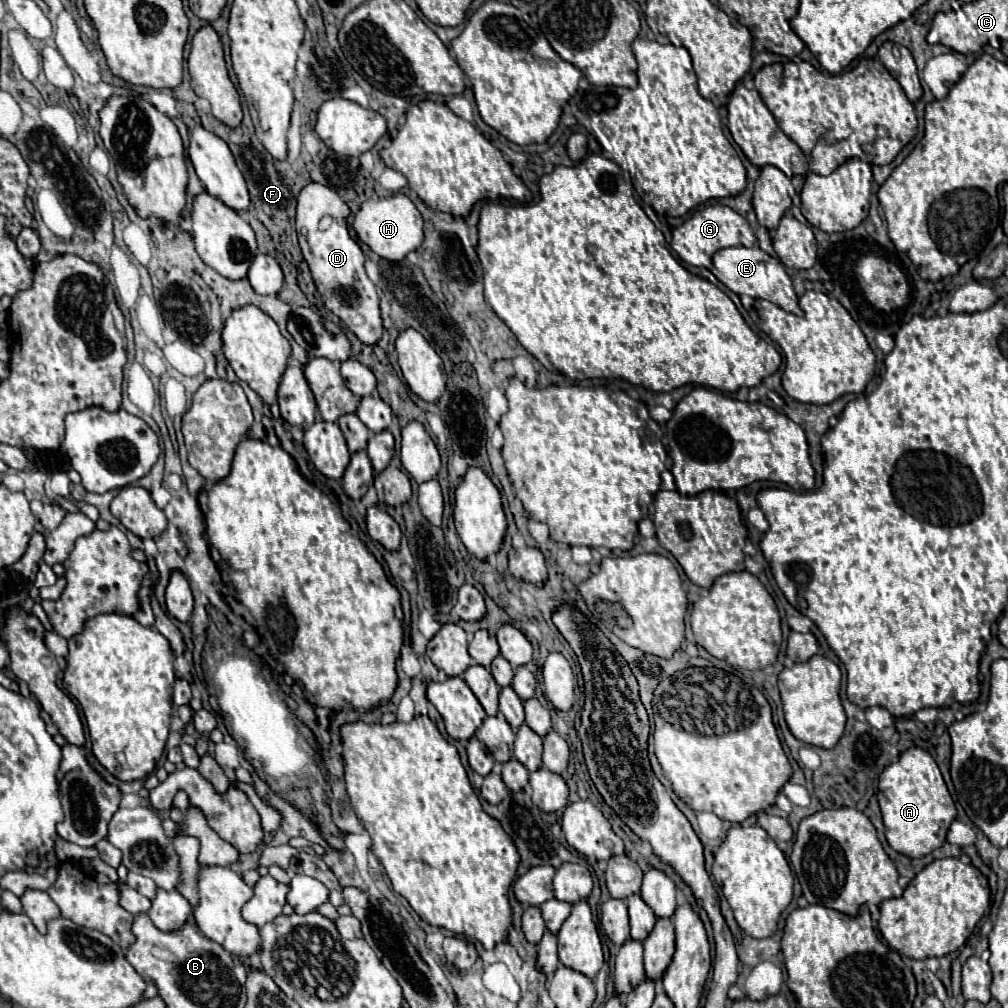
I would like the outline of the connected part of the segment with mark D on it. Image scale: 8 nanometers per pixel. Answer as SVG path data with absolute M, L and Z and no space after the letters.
M310 182L300 190L296 232L298 242L312 272L314 284L324 300L324 306L334 312L364 344L376 344L382 336L382 318L378 308L378 294L364 270L364 254L358 242L350 236L346 218L348 204L328 186Z

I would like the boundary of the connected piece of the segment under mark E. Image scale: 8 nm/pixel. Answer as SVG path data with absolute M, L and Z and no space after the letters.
M744 246L724 248L724 250L718 250L712 260L714 260L712 274L734 294L738 294L738 296L748 294L752 298L768 300L768 302L772 302L772 304L780 306L782 310L792 312L796 316L804 314L798 306L798 296L794 292L790 276L784 270L784 264L778 262L776 258L772 258L770 254L766 254L764 250L760 250L758 246L754 246L754 248L744 248Z

